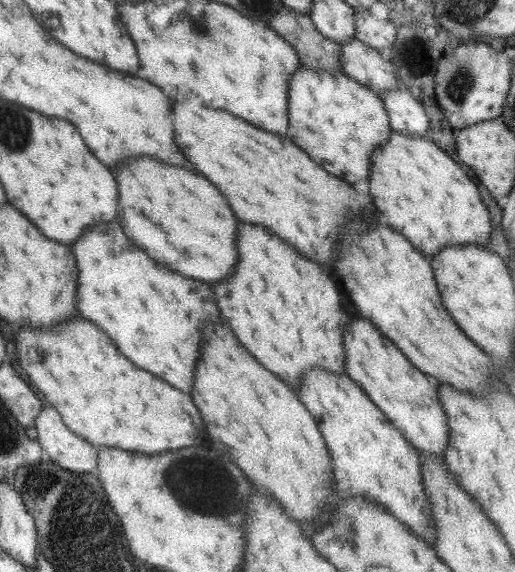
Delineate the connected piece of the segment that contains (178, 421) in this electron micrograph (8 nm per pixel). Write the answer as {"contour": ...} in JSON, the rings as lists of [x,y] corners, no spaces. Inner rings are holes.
{"contour":[[[74,318],[66,324],[54,326],[52,330],[44,330],[44,332],[22,328],[16,336],[18,336],[16,338],[18,360],[22,362],[20,366],[28,375],[32,386],[56,410],[67,430],[92,447],[106,446],[125,452],[154,455],[190,447],[192,444],[198,446],[204,440],[206,436],[204,422],[190,400],[189,393],[184,394],[149,372],[136,368],[132,362],[128,362],[122,356],[122,353],[118,354],[110,338],[98,326],[86,322],[84,318]],[[30,346],[42,348],[46,360],[40,364],[30,364],[30,360],[26,358],[26,350]]]}

